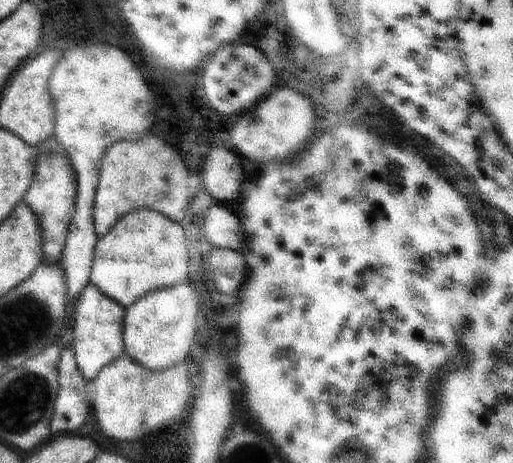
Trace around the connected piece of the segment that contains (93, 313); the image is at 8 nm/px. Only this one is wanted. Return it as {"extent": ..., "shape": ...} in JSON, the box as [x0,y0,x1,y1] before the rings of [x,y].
{"extent":[70,283,126,382],"shape":[[[89,283],[79,295],[71,326],[73,338],[70,345],[77,368],[85,380],[91,382],[104,366],[126,354],[123,340],[125,311],[121,304],[105,296],[94,284]]]}

